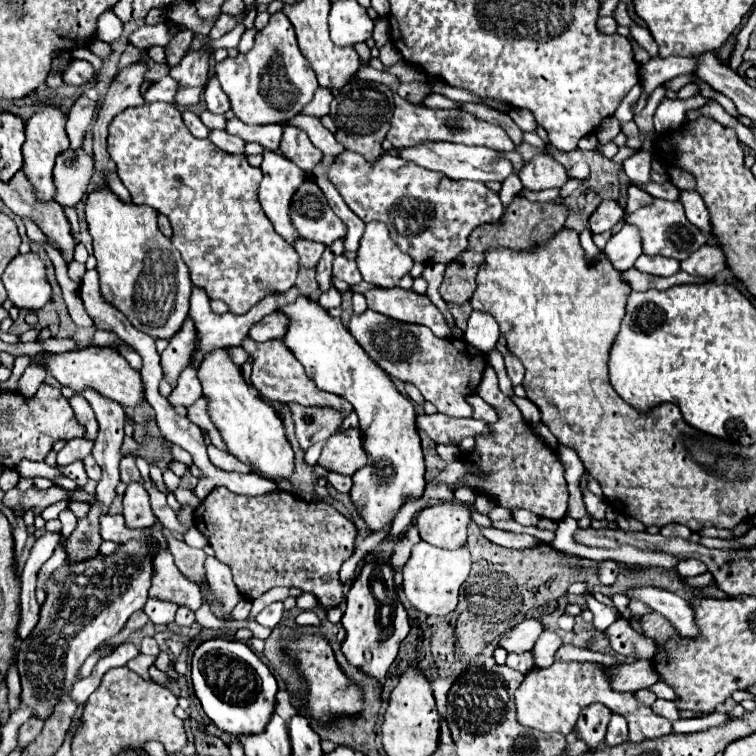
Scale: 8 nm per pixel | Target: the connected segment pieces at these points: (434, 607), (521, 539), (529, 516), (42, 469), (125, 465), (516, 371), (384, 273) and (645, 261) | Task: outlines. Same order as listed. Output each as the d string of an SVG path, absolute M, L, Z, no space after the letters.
M422 540L412 548L412 556L404 566L404 582L402 582L404 594L414 608L418 608L428 616L450 614L458 604L458 590L462 582L468 578L470 566L472 560L468 548L444 550Z
M490 528L490 530L482 530L482 534L494 542L494 544L500 544L500 546L508 546L508 548L536 548L542 544L542 540L538 540L536 536L530 536L530 534L512 534L512 532L502 532L502 530L496 530L496 528Z
M524 509L511 511L513 519L523 526L536 526L540 517Z
M24 460L24 462L20 462L20 468L16 468L16 470L18 470L18 474L20 474L22 478L42 476L42 478L48 478L48 480L52 480L52 482L56 482L56 478L64 476L64 474L60 472L60 468L52 468L52 466L48 466L46 462L30 462L30 460Z
M124 456L120 460L120 478L126 484L130 484L134 480L140 480L140 472L138 472L138 468L134 464L134 456Z
M506 356L504 362L506 362L506 372L508 372L508 378L510 378L512 386L522 384L522 378L524 378L524 366L522 366L516 358L512 358L512 356Z
M368 222L356 250L356 264L366 282L378 288L394 288L412 270L414 260L392 244L384 224Z
M642 254L636 264L634 264L640 272L652 274L652 276L672 276L680 270L680 262L678 260L668 260L664 256L648 256Z

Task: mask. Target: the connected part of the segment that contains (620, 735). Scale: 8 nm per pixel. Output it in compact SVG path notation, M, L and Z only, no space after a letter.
M614 714L610 724L608 724L608 732L606 732L606 744L608 746L618 746L622 742L628 740L628 722L624 716L620 714Z

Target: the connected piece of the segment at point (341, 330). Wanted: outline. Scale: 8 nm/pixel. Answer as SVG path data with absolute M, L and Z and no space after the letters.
M300 296L280 310L290 316L284 344L298 362L302 362L306 374L320 390L346 398L360 418L368 464L352 476L354 486L350 496L370 532L382 530L408 500L422 498L426 490L424 452L416 430L414 408L410 400L396 390L388 374L368 358L354 336L342 326L340 318L332 318L318 302L312 302L306 296Z

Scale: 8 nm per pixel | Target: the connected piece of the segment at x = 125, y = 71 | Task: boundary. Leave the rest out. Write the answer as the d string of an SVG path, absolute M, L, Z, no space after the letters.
M144 54L142 60L122 68L116 74L116 78L102 102L102 110L100 110L98 122L94 126L94 160L96 160L94 178L96 178L96 182L100 182L100 188L108 188L104 172L106 170L112 174L116 172L116 164L114 164L114 160L110 160L110 156L106 152L106 144L104 144L106 136L108 136L108 124L120 110L124 110L128 106L138 106L138 104L142 106L144 104L144 98L140 94L140 86L146 80L146 72L148 72L146 60L148 60L148 56Z

